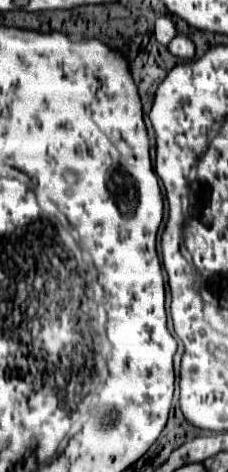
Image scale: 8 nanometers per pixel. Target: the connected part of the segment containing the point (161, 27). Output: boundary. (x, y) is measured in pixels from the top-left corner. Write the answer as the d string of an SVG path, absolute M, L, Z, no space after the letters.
M161 17L161 19L155 23L155 37L157 37L157 41L159 41L163 47L167 47L169 41L171 41L175 35L177 35L177 31L175 31L175 25L173 25L173 21L171 21L169 17Z

